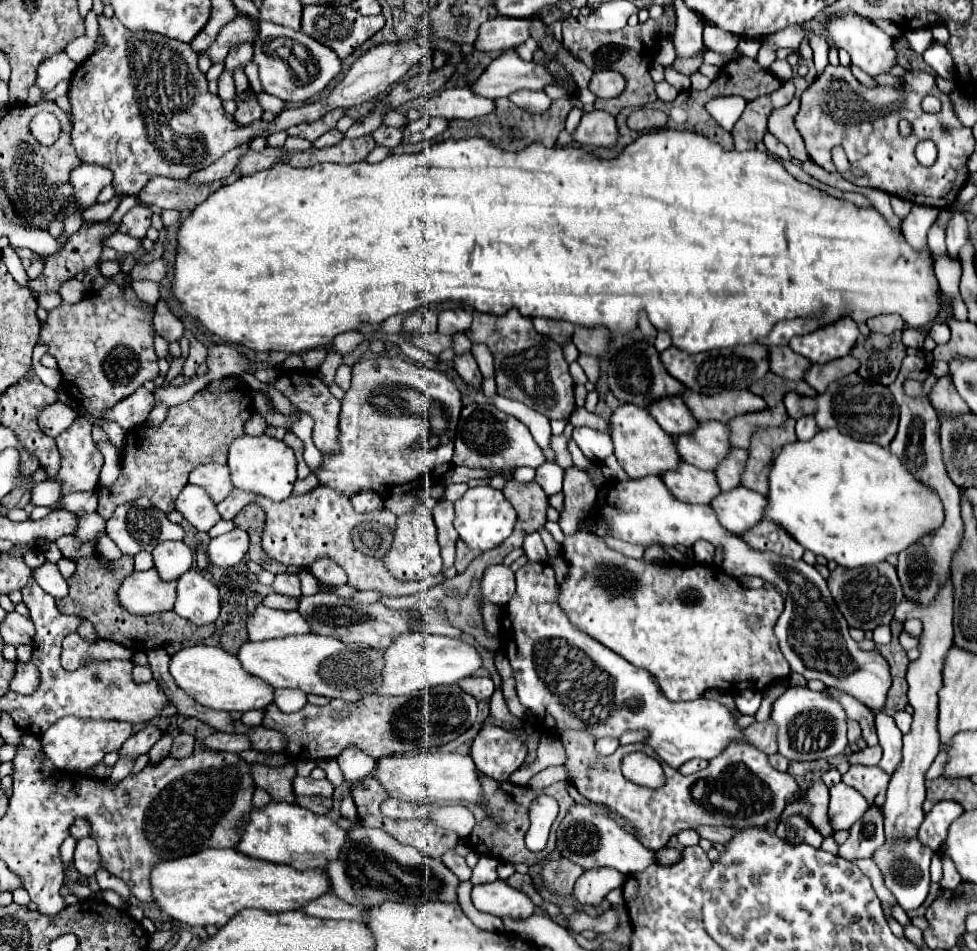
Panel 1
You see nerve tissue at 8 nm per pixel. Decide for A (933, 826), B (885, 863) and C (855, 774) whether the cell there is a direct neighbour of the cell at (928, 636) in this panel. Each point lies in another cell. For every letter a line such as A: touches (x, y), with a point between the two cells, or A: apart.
A: touches (920, 825)
B: touches (900, 839)
C: touches (885, 791)

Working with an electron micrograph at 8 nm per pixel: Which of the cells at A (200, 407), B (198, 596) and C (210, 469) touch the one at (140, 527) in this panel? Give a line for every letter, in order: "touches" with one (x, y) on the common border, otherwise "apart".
A: touches (137, 499)
B: apart
C: apart

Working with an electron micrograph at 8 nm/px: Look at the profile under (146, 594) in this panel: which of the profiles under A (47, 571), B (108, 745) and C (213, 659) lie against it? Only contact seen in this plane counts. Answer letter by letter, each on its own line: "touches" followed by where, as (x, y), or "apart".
A: apart
B: apart
C: apart

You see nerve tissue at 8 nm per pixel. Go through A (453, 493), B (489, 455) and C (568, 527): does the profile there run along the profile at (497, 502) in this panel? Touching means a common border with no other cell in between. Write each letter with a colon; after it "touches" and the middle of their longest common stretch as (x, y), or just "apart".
A: touches (462, 495)
B: apart
C: apart

